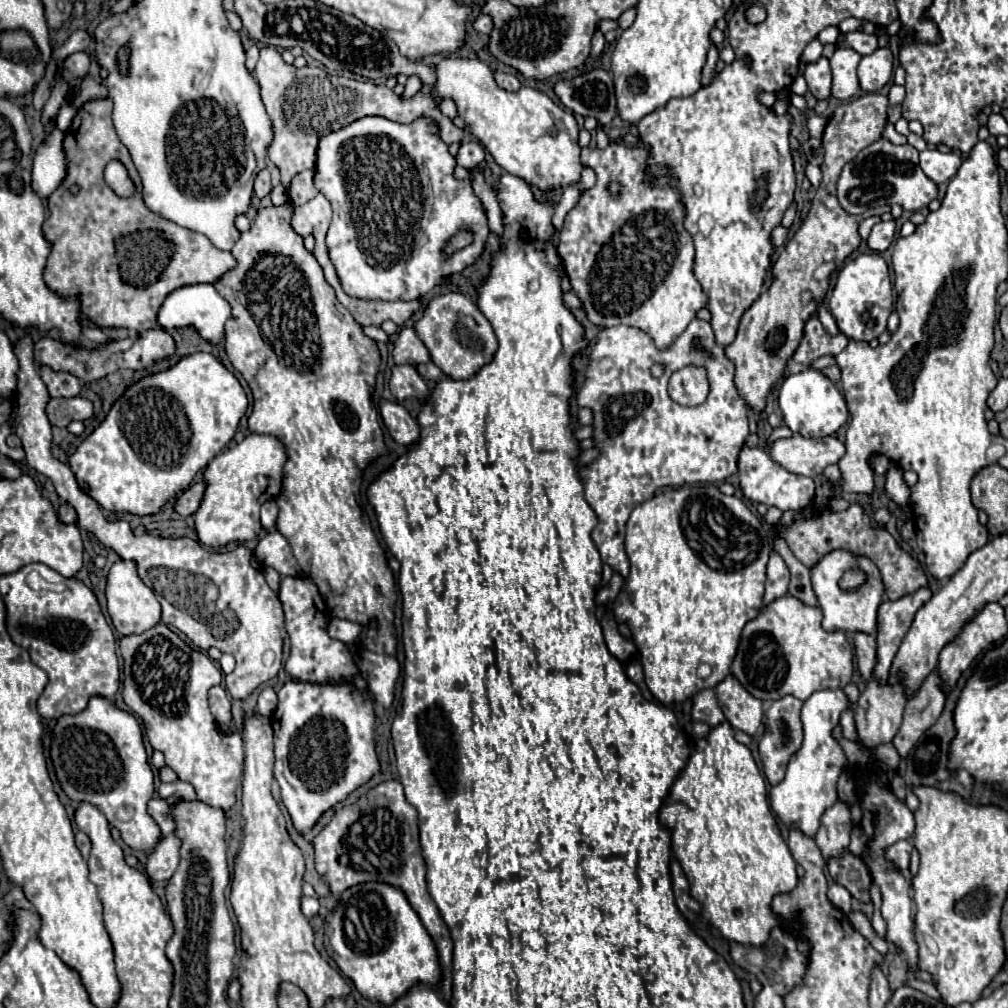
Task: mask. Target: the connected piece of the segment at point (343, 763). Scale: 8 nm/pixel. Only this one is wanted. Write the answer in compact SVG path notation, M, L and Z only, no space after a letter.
M287 681L279 689L279 705L273 713L275 755L283 755L283 775L295 789L295 801L287 807L297 833L309 833L321 815L345 801L355 789L379 773L375 753L373 703L353 685L311 685Z

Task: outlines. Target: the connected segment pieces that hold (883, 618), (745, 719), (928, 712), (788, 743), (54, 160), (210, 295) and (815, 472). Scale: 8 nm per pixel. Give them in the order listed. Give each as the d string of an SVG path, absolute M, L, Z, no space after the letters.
M923 587L911 595L905 595L897 601L883 601L879 607L879 629L877 629L877 665L875 677L885 683L889 677L891 663L897 655L897 649L909 631L915 613L919 607L931 599L931 589Z
M729 675L715 687L719 707L725 713L725 719L731 727L745 731L747 735L755 737L757 729L763 727L763 705L759 699L749 695L741 683Z
M931 673L921 687L909 695L903 725L899 727L893 745L897 747L901 757L907 757L917 739L937 721L945 707L945 693L939 687L939 675Z
M787 695L779 701L773 701L771 707L765 713L765 733L759 739L759 753L761 753L761 763L763 763L763 771L769 779L771 785L777 785L783 777L785 777L785 769L787 769L787 761L791 759L793 751L797 751L797 747L801 747L801 739L803 739L803 731L801 731L801 707L803 701L795 699L793 695Z
M55 127L33 157L35 193L41 199L47 199L65 179L65 169L67 165L65 165L65 153L63 153L63 133Z
M195 283L195 285L187 285L187 287L173 291L165 299L165 303L161 305L161 311L159 311L159 325L163 329L193 327L205 341L209 341L211 345L219 345L225 339L225 323L227 323L229 315L231 315L229 303L225 301L225 297L221 297L217 293L217 289L213 285Z
M793 435L789 439L777 439L769 445L769 457L791 473L805 477L819 477L829 463L837 463L845 455L845 445L829 435L821 439L807 439Z

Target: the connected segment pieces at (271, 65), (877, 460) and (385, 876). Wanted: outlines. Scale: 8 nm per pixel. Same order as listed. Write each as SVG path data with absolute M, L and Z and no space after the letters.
M275 47L261 49L261 57L253 75L261 85L261 99L273 121L275 131L273 143L269 147L269 159L281 171L281 185L285 189L291 187L291 179L299 171L317 163L319 139L367 115L379 115L397 123L409 123L419 115L427 115L441 125L441 139L447 145L463 141L463 129L455 127L453 121L439 111L439 103L431 97L427 89L421 89L413 99L405 99L387 85L375 85L373 81L359 83L339 75L329 75L319 67L295 69L293 65L283 61L281 53Z
M873 455L871 457L871 467L875 473L887 473L887 469L891 467L891 461L885 457L885 455Z
M399 781L381 783L371 793L361 797L355 805L335 813L331 823L315 837L315 865L319 875L323 875L323 879L329 883L329 889L335 897L353 885L369 881L387 883L405 893L407 901L417 911L425 929L437 945L443 965L443 981L439 983L439 991L443 993L443 999L449 1001L453 941L449 929L445 927L445 921L441 919L441 913L437 911L435 901L427 891L427 867L419 843L417 809L405 799L403 785Z

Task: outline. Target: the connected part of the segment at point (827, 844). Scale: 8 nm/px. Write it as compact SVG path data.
M837 801L831 809L823 813L821 827L815 837L817 847L821 849L827 861L845 855L845 851L849 849L849 833L851 833L849 807L843 801Z

